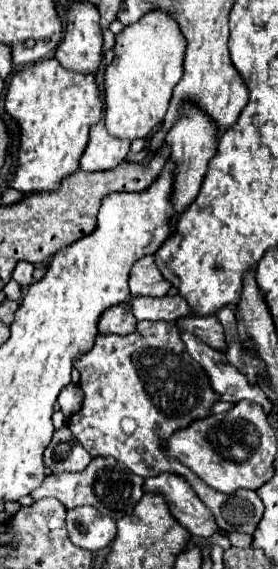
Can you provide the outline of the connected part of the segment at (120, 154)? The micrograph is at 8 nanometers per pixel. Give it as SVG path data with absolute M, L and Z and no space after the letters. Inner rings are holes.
M98 121L96 125L92 125L88 147L80 159L80 169L90 173L112 169L124 161L128 149L130 149L128 139L116 139L108 135L104 121Z

